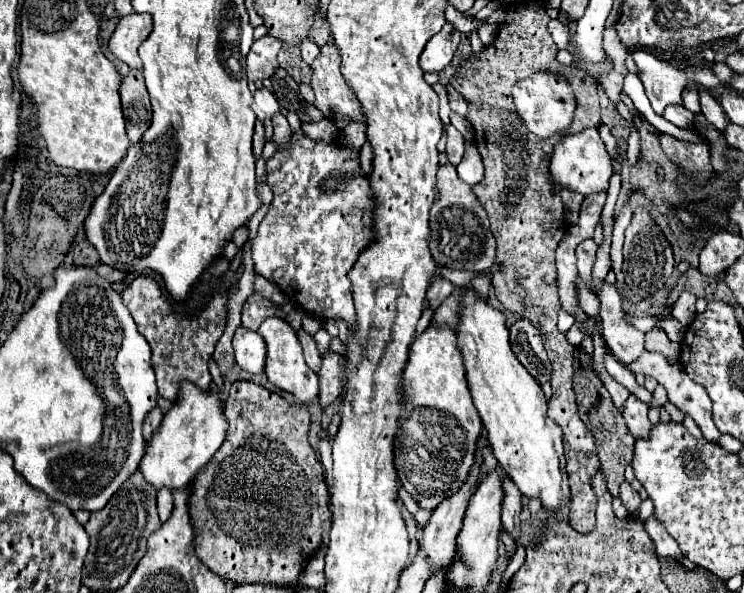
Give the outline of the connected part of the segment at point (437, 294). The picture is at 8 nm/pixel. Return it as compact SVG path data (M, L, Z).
M436 278L434 280L434 284L430 286L430 290L426 292L426 300L428 300L428 304L430 304L430 308L432 310L436 310L450 294L452 294L452 290L454 290L454 286L452 286L452 282L448 282L448 280L442 280L442 278Z

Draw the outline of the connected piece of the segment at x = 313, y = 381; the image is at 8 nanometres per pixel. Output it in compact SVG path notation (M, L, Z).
M274 316L274 318L266 318L260 324L258 334L266 340L266 348L268 348L266 368L264 368L268 380L276 388L280 388L284 392L290 392L302 404L308 404L308 402L316 400L318 398L318 376L314 372L310 372L310 368L306 366L302 346L298 344L298 338L296 338L296 332L292 330L292 326L288 322L284 322L282 318Z

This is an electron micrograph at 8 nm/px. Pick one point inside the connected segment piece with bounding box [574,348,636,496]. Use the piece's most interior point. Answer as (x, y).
(615, 445)

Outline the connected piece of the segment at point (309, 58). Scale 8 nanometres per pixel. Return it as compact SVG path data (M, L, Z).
M302 40L300 42L300 52L302 52L302 60L306 64L312 64L314 58L318 56L318 46L312 40Z

